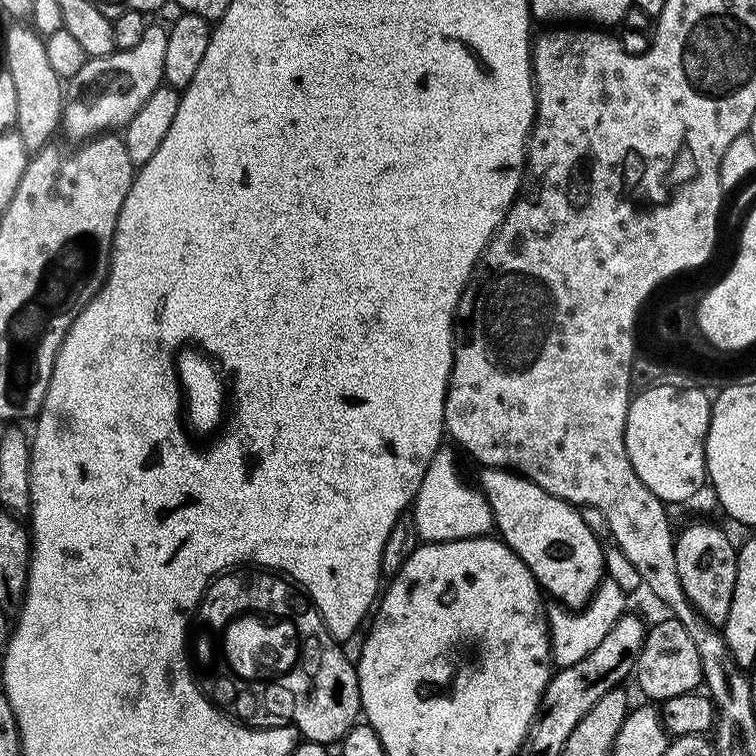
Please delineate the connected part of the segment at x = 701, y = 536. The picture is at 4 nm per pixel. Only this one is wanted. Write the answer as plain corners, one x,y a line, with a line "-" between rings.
696,522
675,537
675,562
685,599
699,615
715,625
723,625
729,616
730,598
733,597
737,577
737,554
727,534
714,524

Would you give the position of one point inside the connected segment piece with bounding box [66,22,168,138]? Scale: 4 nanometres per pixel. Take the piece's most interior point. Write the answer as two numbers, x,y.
124,79

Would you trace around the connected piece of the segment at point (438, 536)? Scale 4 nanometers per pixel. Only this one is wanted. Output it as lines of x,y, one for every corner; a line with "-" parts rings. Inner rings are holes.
441,446
428,463
420,489
414,497
410,515
416,520
416,529
421,541
469,540
475,536
486,536
493,531
492,511
483,492
475,487
467,488
456,473
455,447

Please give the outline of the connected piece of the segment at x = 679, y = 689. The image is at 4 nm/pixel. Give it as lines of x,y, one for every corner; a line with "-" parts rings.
671,618
671,620
656,620
650,624
644,633
640,653
636,655
634,680
635,676
641,694
652,702
678,698
678,694
687,692
695,693
701,687
703,670
702,661
698,656
698,646
694,646
694,641
687,633
683,622

